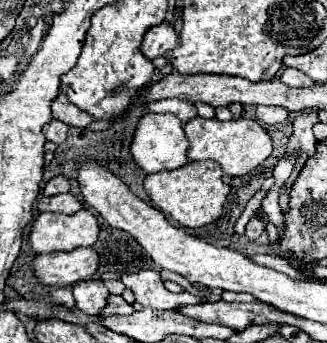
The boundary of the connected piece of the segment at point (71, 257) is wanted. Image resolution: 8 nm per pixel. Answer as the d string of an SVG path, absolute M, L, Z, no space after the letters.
M76 248L72 252L50 252L34 260L34 274L42 284L48 286L72 286L80 280L90 280L98 270L100 256L94 248Z

